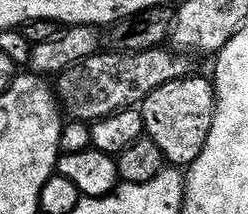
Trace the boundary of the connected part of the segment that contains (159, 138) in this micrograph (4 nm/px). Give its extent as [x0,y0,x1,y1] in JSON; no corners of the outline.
[141,78,215,169]

